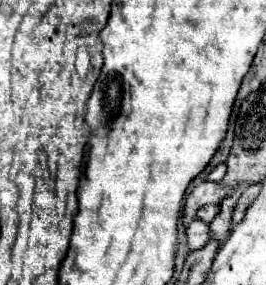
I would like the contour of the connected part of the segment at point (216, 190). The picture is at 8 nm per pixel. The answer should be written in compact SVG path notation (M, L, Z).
M204 181L198 187L194 187L194 191L186 197L184 203L184 215L182 215L184 227L188 227L188 223L196 217L196 211L200 207L204 207L206 203L220 203L230 193L232 193L230 187L224 187L220 183L210 183L210 181Z

